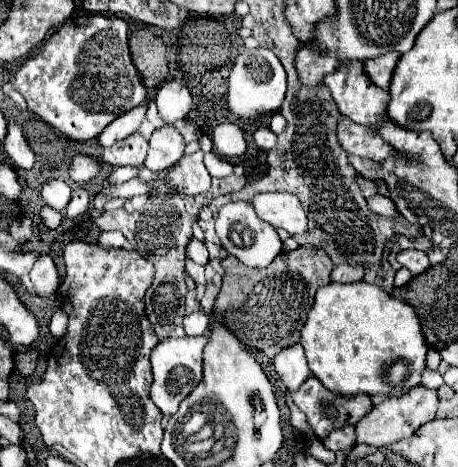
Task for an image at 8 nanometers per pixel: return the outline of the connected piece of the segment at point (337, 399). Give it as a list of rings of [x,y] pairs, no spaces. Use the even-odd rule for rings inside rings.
[[[309,376],[307,382],[297,390],[297,394],[293,394],[293,402],[299,406],[299,410],[305,412],[307,422],[311,426],[311,430],[315,432],[317,438],[327,438],[331,430],[335,428],[343,428],[349,424],[357,424],[365,414],[371,412],[373,404],[371,404],[371,396],[367,394],[357,394],[357,396],[341,396],[335,392],[329,392],[315,376]]]

